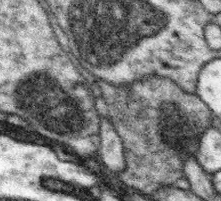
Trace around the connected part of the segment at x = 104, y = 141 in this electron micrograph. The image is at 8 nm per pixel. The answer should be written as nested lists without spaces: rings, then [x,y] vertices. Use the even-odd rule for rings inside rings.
[[[109,117],[100,118],[98,157],[111,171],[119,172],[125,168],[124,145]]]

